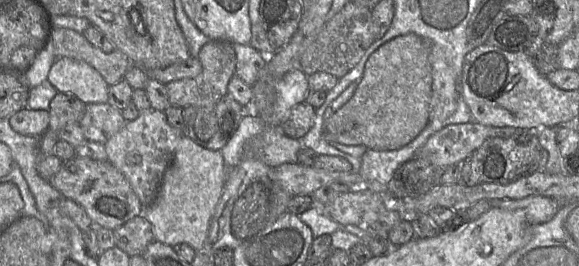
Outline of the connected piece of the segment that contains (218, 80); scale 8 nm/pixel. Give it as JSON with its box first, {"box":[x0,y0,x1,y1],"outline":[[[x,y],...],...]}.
{"box":[165,40,236,141],"outline":[[[210,40],[200,49],[197,58],[202,66],[197,77],[171,81],[165,86],[170,105],[197,108],[194,132],[199,140],[208,141],[217,129],[216,105],[227,94],[228,83],[235,75],[236,54],[230,42]]]}

